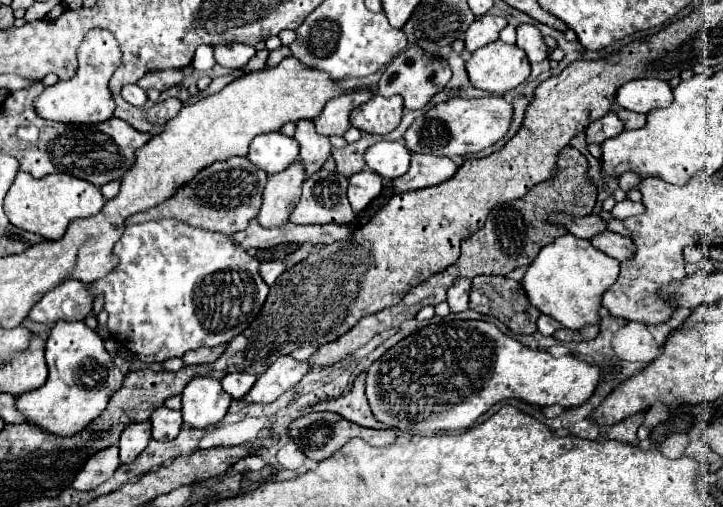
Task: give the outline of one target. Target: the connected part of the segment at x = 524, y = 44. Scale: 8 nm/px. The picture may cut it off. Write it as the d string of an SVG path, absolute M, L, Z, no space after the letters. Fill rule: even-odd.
M518 25L516 45L526 51L530 63L538 63L548 57L548 47L544 43L544 37L534 25Z

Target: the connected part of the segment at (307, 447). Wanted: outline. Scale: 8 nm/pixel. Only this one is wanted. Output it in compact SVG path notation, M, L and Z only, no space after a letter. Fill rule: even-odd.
M308 413L304 417L298 417L296 421L292 421L292 425L288 427L288 437L292 441L296 441L296 445L300 447L300 451L312 459L312 461L322 461L326 457L330 457L334 451L338 451L340 447L344 447L350 439L354 437L360 437L364 439L368 445L374 445L374 447L384 447L384 445L390 445L396 441L396 431L394 429L382 429L382 431L376 431L376 429L366 429L366 427L360 427L336 413Z

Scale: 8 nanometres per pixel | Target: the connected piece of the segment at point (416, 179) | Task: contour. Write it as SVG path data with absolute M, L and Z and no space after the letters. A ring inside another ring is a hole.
M412 155L410 161L412 161L410 171L392 181L396 193L434 187L434 185L444 183L450 177L454 177L454 173L458 169L452 159L436 157L436 155Z

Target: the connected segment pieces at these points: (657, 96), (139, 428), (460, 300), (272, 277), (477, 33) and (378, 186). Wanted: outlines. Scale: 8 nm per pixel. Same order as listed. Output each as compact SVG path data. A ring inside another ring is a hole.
M634 79L618 89L616 103L624 109L648 115L654 109L668 107L674 95L666 81L660 79Z
M150 421L146 423L130 423L120 435L120 461L132 463L152 439Z
M458 279L458 283L454 283L448 291L448 305L452 313L462 313L468 309L468 299L470 299L470 287L472 281L470 279Z
M266 261L266 263L260 265L260 275L262 275L262 279L264 279L266 285L272 285L276 281L276 277L280 273L284 273L284 269L286 267L284 267L282 261Z
M484 15L484 17L476 17L476 21L468 27L464 43L466 49L472 53L484 45L488 45L490 41L498 39L498 33L506 27L506 19L504 17L496 17L496 15Z
M360 171L350 177L348 199L356 213L360 213L372 199L376 199L382 191L382 177L374 171Z

